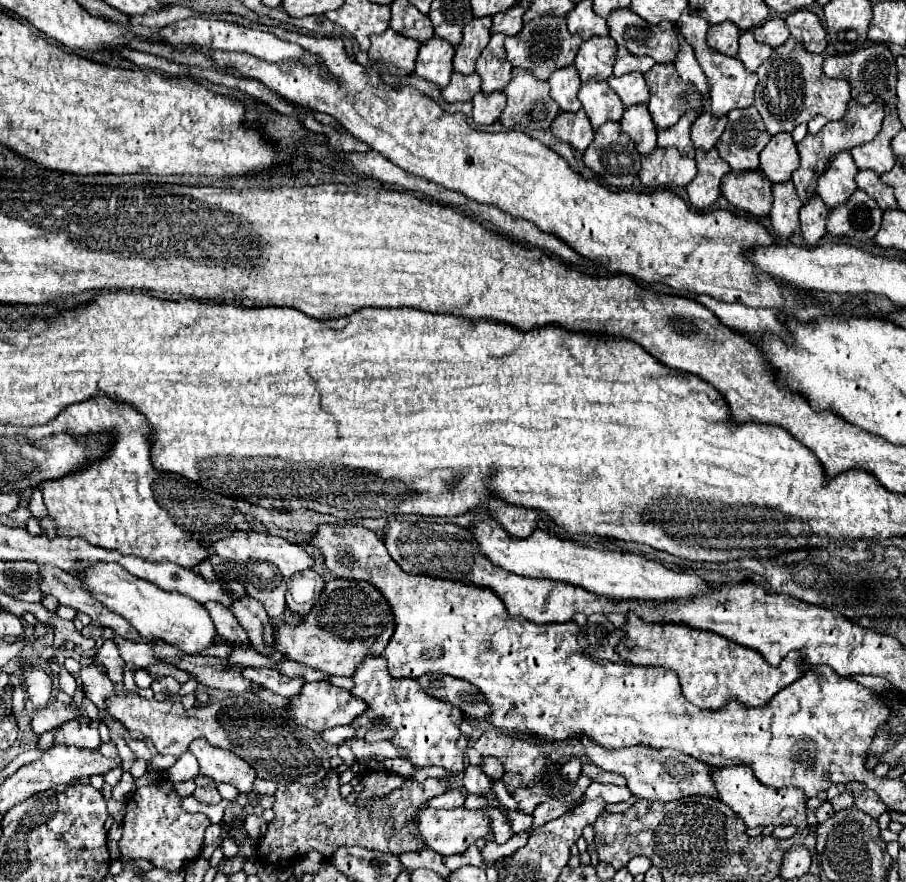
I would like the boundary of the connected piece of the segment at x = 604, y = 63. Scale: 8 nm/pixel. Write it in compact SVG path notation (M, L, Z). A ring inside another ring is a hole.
M591 37L589 41L583 41L575 57L575 67L581 81L605 81L611 77L615 49L617 43L613 43L611 37Z

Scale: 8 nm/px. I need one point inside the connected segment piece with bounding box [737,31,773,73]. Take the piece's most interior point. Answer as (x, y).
(751, 53)

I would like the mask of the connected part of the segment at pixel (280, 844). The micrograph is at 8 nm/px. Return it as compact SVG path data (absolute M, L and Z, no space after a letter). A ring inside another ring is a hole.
M329 769L325 775L325 785L277 785L275 791L275 819L269 823L267 835L257 841L257 857L269 863L277 863L279 857L295 859L297 855L305 855L309 849L317 849L323 857L331 857L335 847L367 847L373 851L387 851L387 853L401 853L401 851L415 851L425 847L417 843L415 835L415 813L427 805L427 801L435 795L441 795L449 789L449 783L443 779L425 779L415 781L407 779L393 795L381 799L381 803L373 803L373 807L365 807L365 811L357 811L355 805L345 803L339 793L339 777L335 769Z

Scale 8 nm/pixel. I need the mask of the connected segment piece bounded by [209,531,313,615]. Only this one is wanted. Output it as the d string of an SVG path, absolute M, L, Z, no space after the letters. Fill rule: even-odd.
M233 531L229 537L215 541L209 551L213 571L225 579L241 583L251 597L265 605L269 615L281 615L285 611L285 591L289 577L313 565L313 559L305 553L303 547L281 537L265 535L261 531Z

